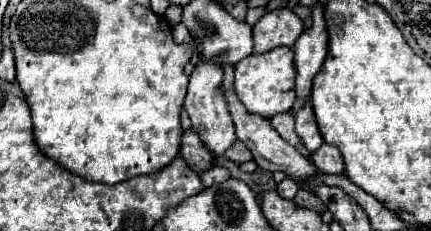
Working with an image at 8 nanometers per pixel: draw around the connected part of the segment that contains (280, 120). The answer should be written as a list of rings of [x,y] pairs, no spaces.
[[[280,113],[280,115],[274,115],[270,119],[272,127],[280,133],[280,137],[284,137],[284,141],[288,141],[292,147],[296,147],[304,157],[310,157],[308,149],[304,147],[304,143],[300,141],[296,129],[294,129],[294,115],[292,113]]]

